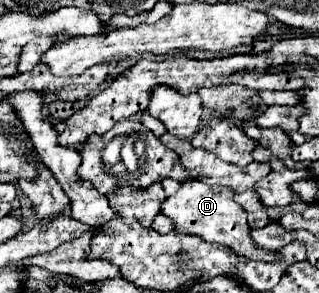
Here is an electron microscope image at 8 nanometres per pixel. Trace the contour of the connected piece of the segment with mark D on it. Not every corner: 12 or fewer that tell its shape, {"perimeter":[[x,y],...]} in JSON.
{"perimeter":[[181,183],[161,213],[177,233],[247,259],[277,259],[249,235],[229,187]]}

